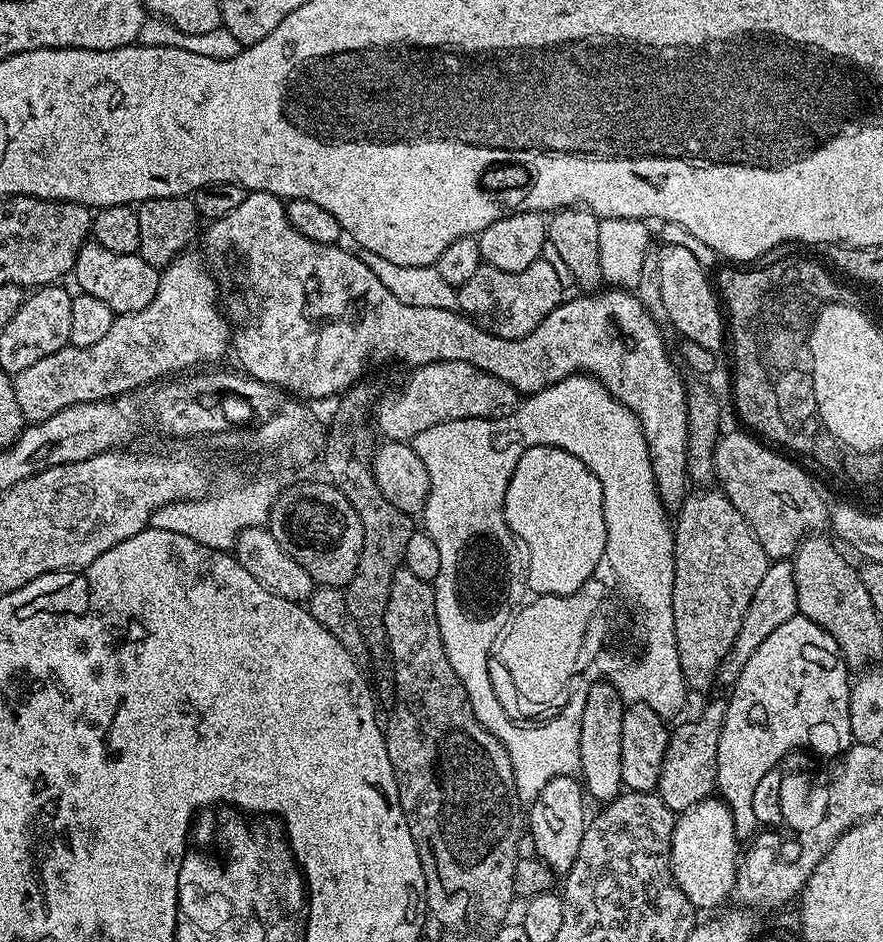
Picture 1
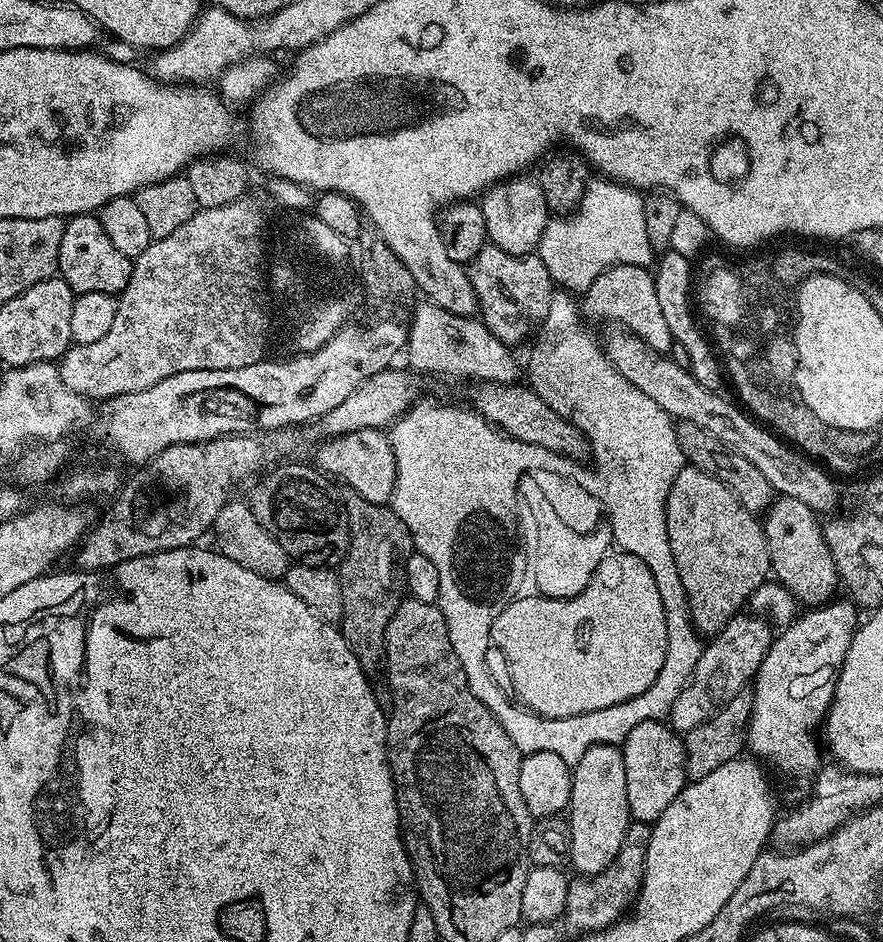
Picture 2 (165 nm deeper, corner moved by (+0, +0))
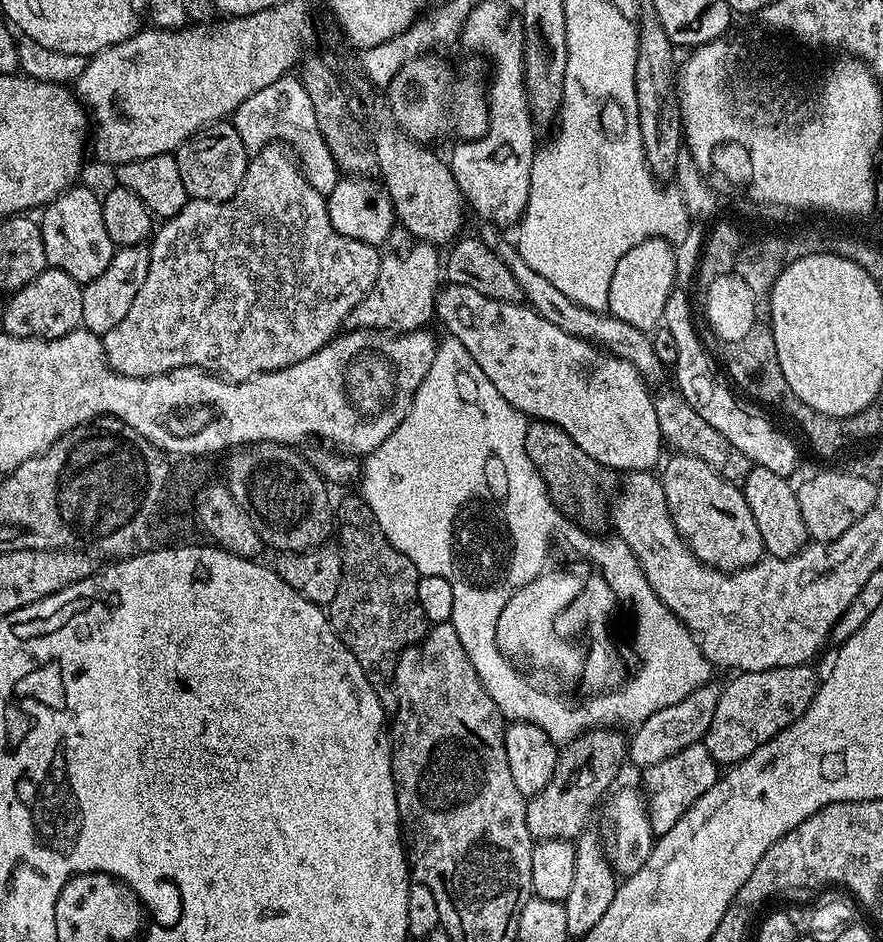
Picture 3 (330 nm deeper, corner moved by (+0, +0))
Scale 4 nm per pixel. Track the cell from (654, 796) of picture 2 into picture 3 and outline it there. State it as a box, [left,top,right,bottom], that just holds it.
[642,742,718,837]

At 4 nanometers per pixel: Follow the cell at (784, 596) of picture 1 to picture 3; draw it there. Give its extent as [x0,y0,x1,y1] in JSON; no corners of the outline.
[626,682,721,770]

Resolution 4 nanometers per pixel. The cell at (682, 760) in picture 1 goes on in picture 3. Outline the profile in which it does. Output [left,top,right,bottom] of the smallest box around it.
[703,664,818,766]

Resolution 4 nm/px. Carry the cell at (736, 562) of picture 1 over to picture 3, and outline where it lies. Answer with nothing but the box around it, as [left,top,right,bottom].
[662,454,764,573]

